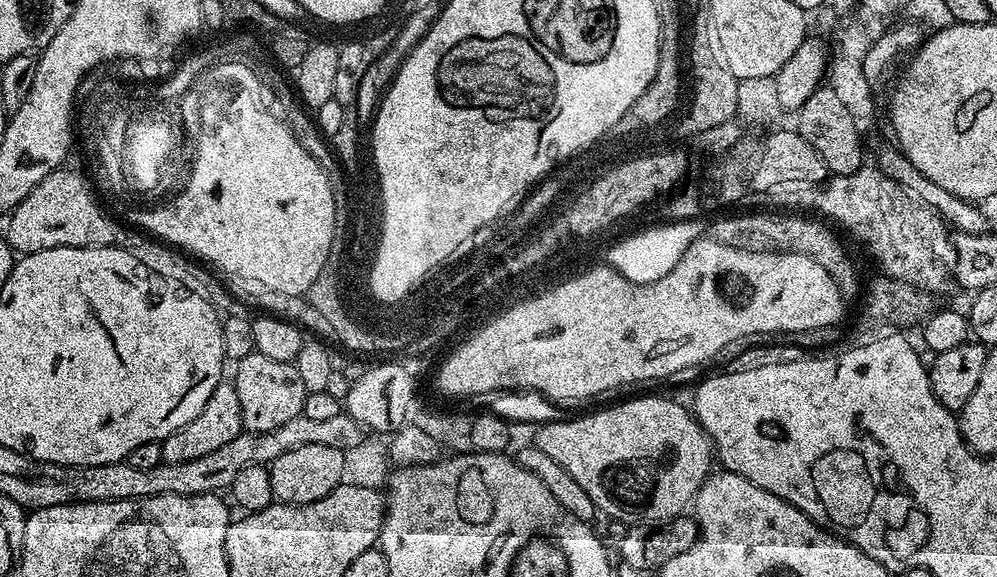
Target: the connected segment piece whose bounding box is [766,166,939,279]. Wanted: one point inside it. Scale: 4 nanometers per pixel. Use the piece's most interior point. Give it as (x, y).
(899, 232)

